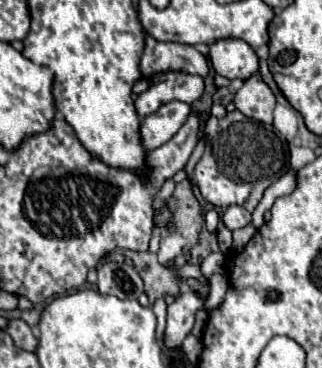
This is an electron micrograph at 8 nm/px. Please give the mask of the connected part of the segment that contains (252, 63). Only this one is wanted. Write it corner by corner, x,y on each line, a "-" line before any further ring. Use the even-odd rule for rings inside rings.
240,39
212,43
208,57
214,71
226,79
248,79
260,69
254,49

